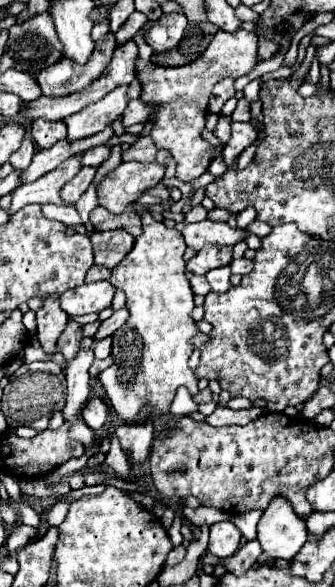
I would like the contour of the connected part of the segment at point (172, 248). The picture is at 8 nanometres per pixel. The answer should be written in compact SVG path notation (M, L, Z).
M149 210L141 214L141 236L135 238L133 250L111 270L109 282L127 296L127 322L113 334L115 364L99 374L107 396L125 422L139 422L149 410L167 414L179 386L197 394L197 378L189 368L189 340L199 332L189 316L195 308L193 290L185 278L185 240L179 230L165 228Z

